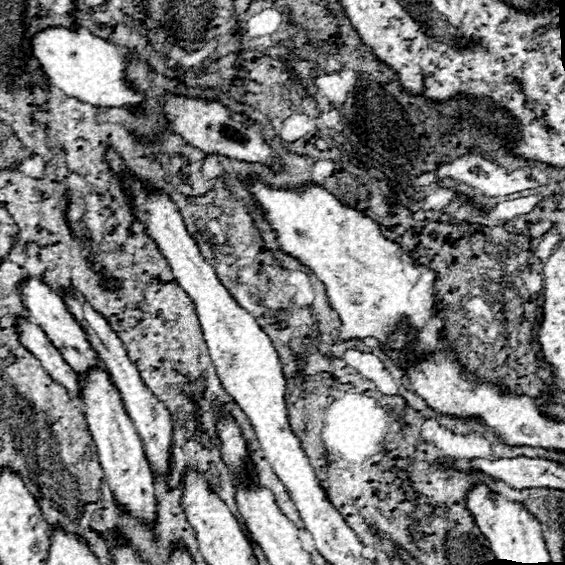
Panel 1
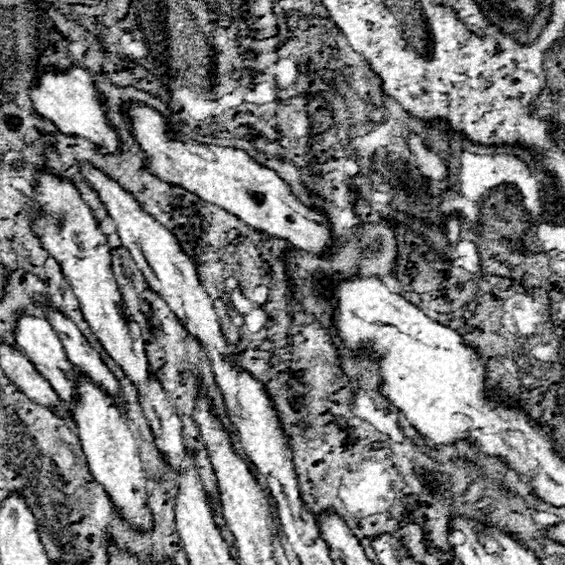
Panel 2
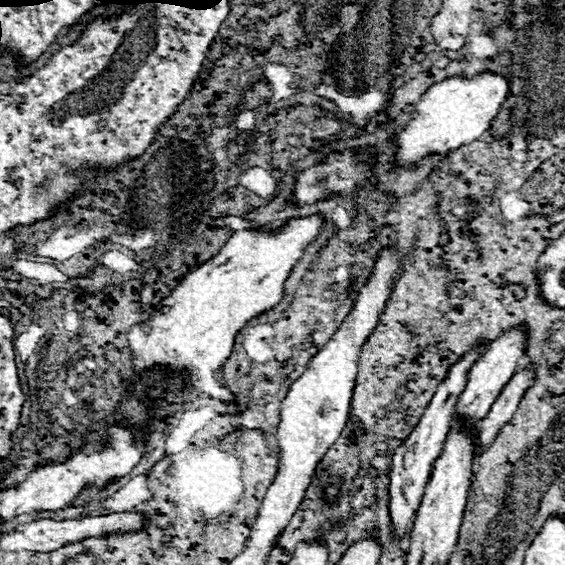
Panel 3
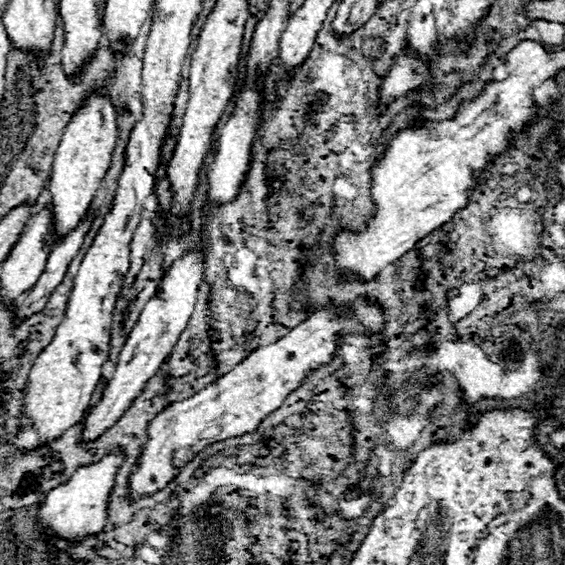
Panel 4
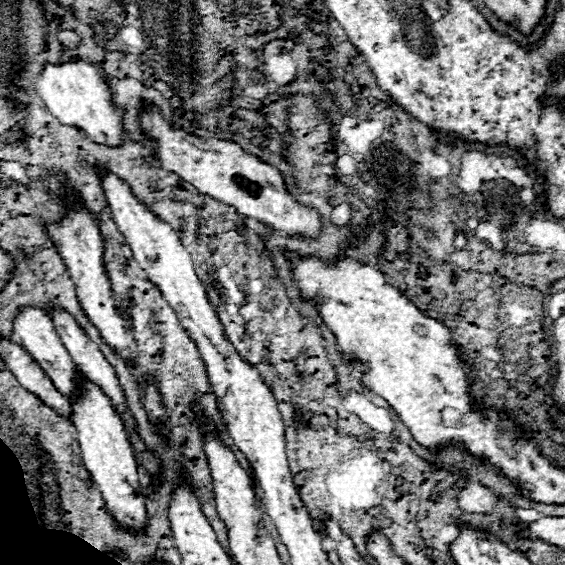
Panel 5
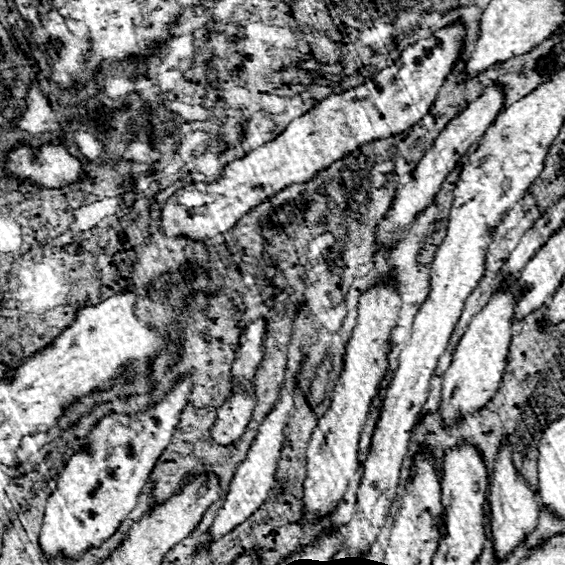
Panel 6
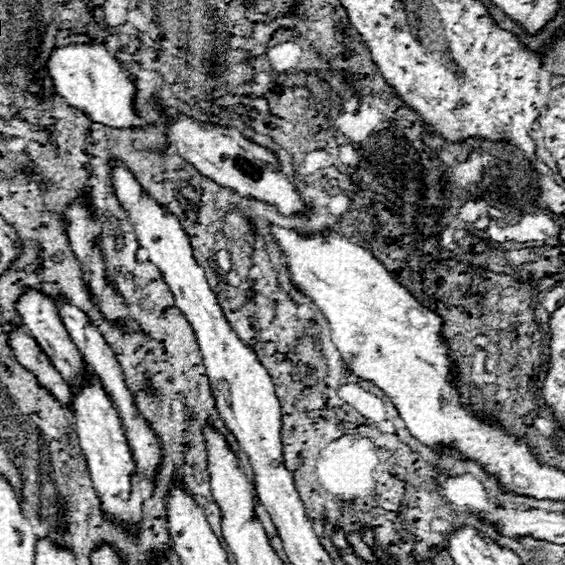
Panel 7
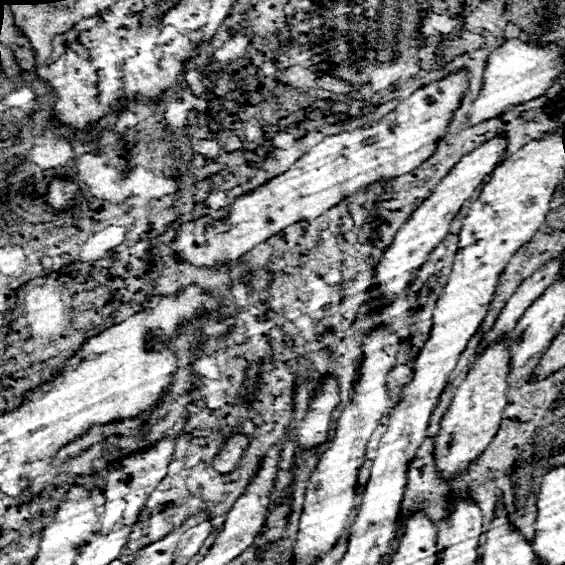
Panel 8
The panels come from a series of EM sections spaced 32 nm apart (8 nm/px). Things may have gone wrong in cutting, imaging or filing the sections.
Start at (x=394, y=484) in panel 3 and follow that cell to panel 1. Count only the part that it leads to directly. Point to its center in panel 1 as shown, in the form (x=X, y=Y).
(x=152, y=420)

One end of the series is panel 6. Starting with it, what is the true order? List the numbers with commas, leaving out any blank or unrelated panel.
6, 8, 4, 2, 5, 7, 1, 3

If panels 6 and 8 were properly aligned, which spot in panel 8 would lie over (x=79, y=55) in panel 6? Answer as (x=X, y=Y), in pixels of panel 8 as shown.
(x=90, y=83)

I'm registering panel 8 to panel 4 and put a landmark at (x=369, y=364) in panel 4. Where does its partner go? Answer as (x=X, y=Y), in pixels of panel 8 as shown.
(x=203, y=193)

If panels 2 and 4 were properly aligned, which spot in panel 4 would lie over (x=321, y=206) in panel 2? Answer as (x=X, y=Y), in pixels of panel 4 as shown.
(x=324, y=363)

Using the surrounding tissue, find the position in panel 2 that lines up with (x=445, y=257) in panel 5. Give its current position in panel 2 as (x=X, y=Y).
(x=450, y=263)

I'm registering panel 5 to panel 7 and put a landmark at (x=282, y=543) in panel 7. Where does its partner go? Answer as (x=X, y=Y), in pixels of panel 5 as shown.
(x=292, y=558)

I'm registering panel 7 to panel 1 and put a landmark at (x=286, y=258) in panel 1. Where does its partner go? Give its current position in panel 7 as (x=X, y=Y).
(x=291, y=294)

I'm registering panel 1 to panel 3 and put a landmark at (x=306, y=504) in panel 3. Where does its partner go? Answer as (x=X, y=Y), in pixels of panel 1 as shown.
(x=260, y=455)

